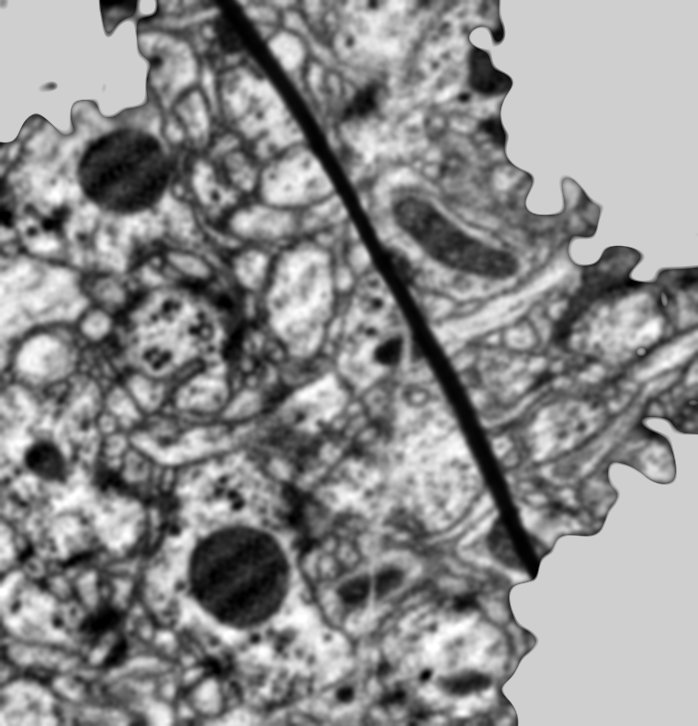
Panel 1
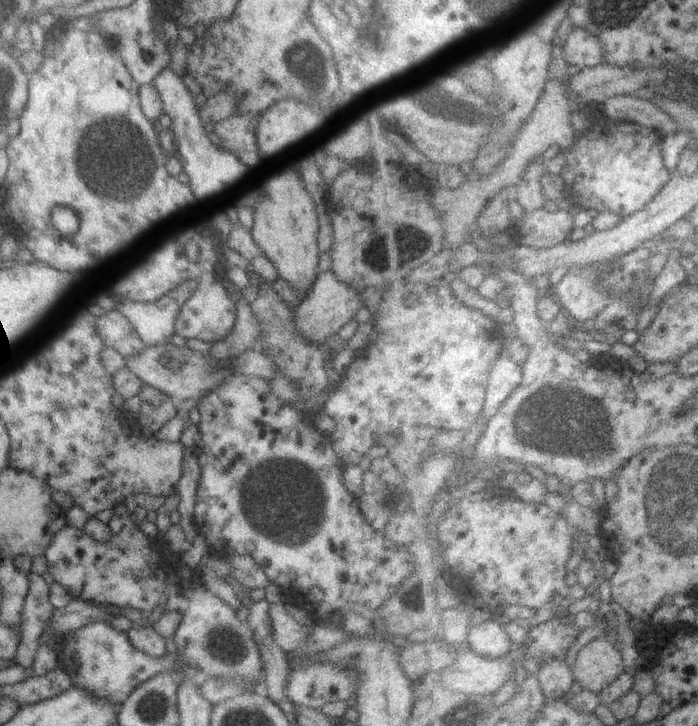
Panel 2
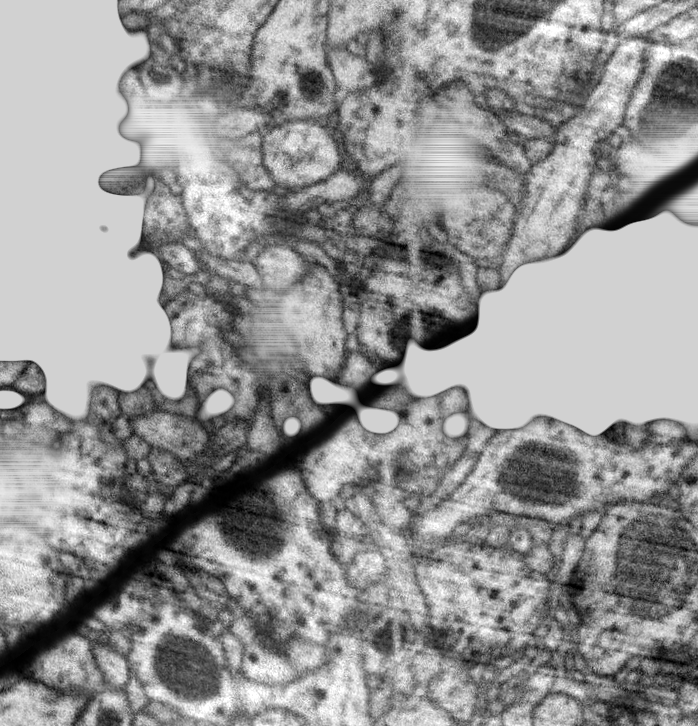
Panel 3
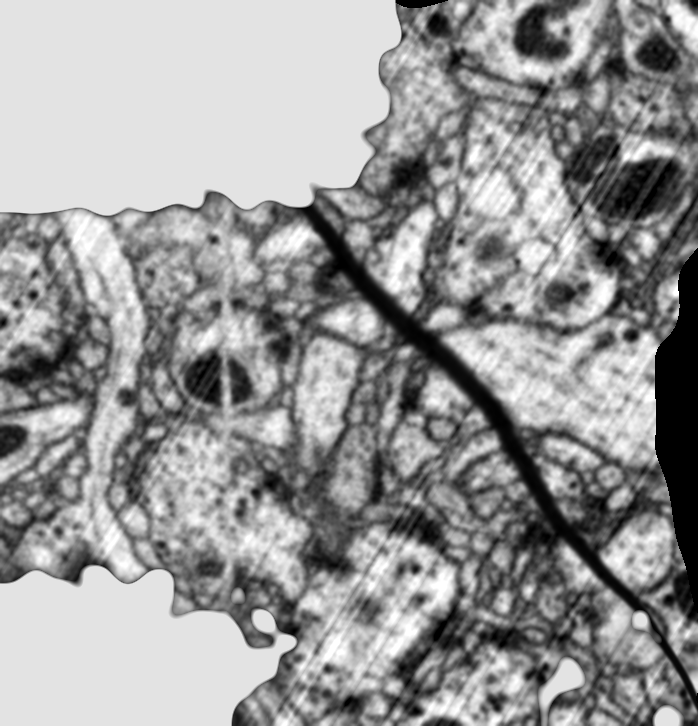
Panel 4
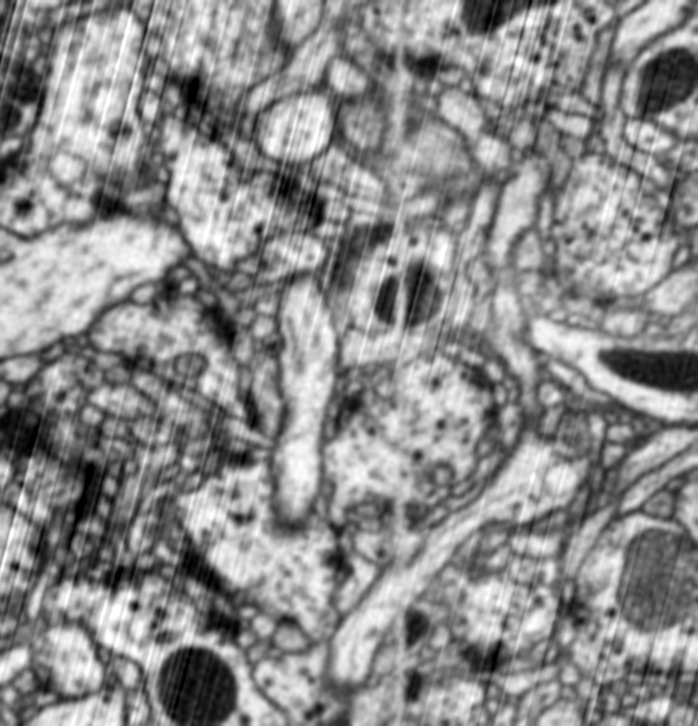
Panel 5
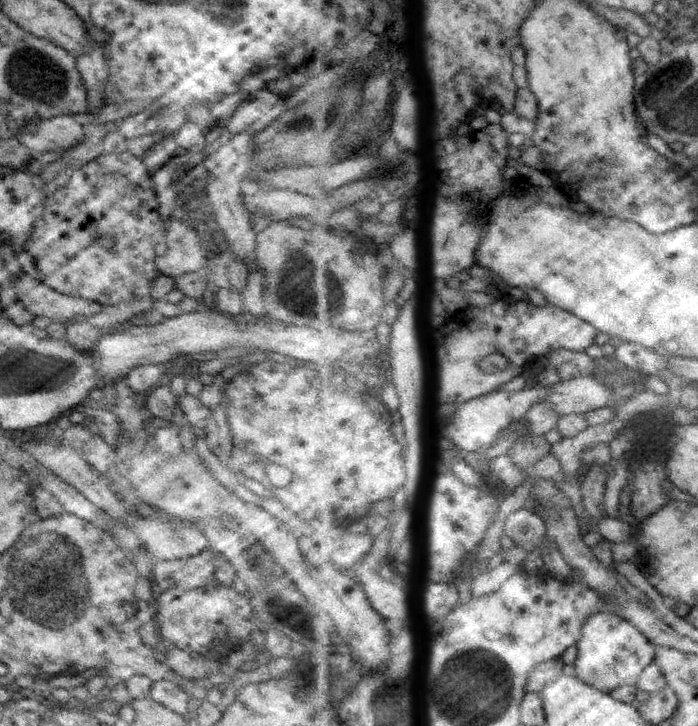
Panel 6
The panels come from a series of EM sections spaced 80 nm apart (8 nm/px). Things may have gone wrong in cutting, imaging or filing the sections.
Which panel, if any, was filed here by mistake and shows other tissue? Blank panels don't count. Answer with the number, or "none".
none

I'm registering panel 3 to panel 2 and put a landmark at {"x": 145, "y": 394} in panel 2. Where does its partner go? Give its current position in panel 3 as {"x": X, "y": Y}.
{"x": 159, "y": 460}

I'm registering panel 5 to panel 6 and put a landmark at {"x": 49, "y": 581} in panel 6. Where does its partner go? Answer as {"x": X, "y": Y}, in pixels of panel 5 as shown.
{"x": 656, "y": 581}

